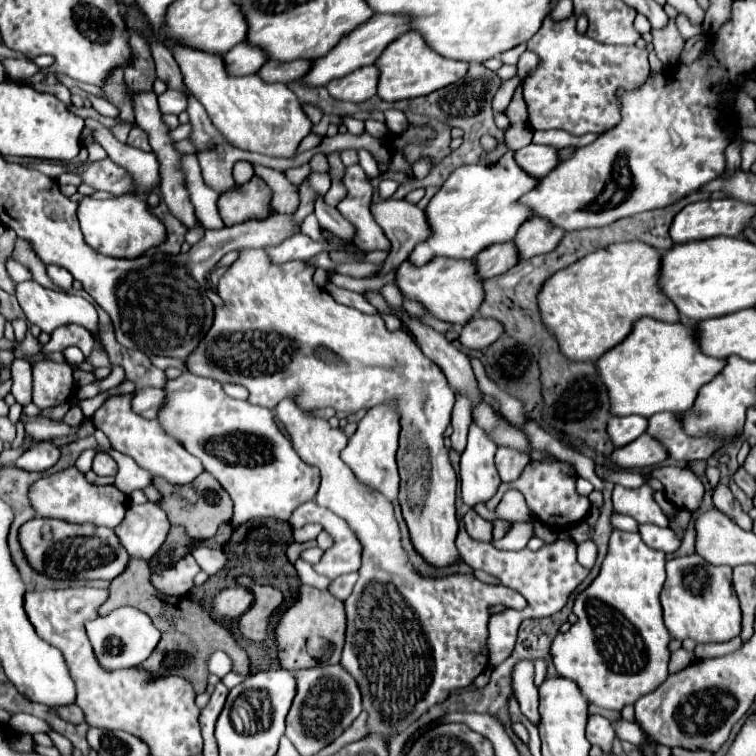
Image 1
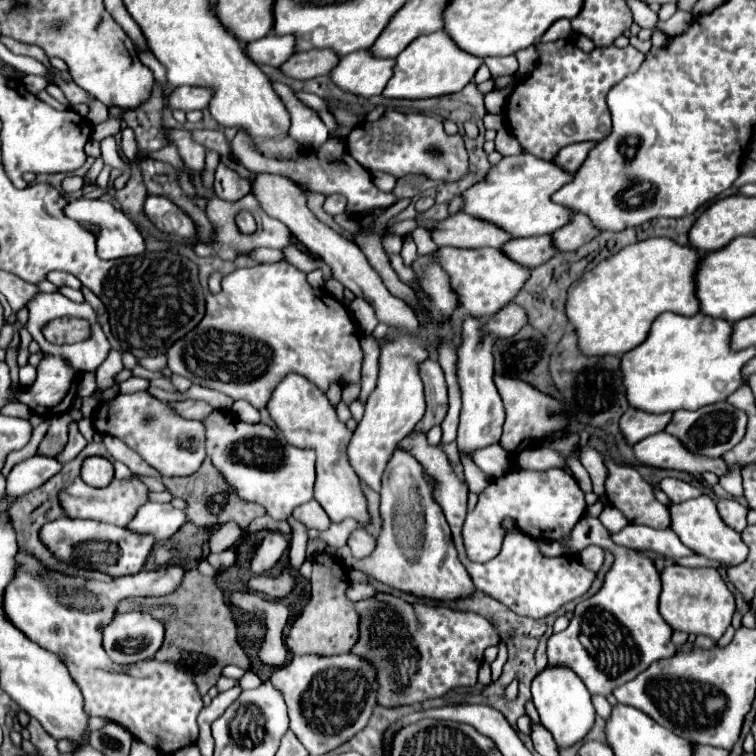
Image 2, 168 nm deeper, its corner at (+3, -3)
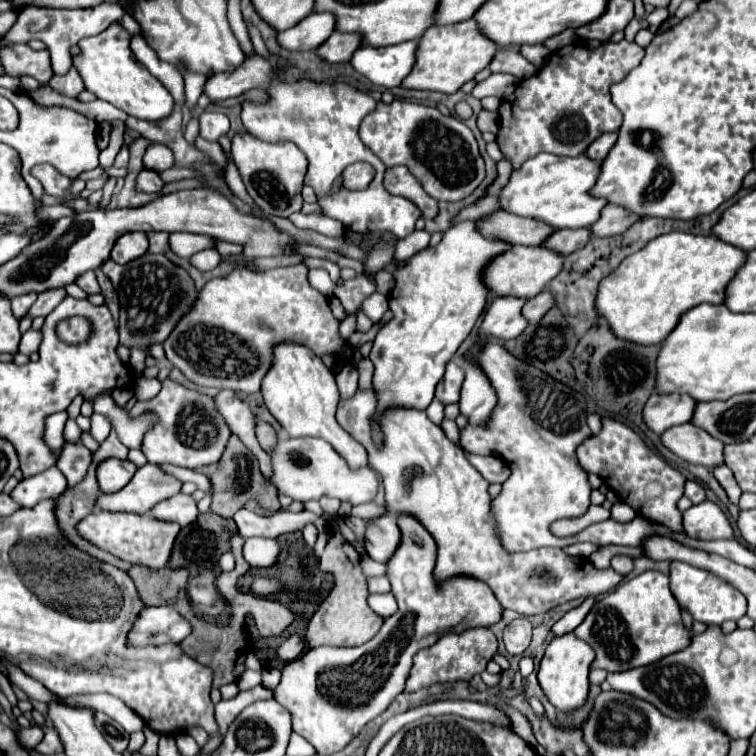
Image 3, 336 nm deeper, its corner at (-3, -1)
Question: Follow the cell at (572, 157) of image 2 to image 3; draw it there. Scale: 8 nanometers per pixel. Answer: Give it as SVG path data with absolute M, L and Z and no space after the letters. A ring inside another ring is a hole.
M608 132L608 134L602 134L596 142L592 142L590 146L588 146L588 150L584 152L590 160L596 160L596 162L602 162L602 158L606 158L606 154L608 154L608 150L610 150L610 146L616 142L616 138L618 138L618 134L616 132Z

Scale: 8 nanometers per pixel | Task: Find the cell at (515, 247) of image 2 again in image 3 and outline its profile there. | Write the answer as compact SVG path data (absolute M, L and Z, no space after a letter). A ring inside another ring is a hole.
M578 228L578 230L556 230L554 234L550 234L542 246L560 254L560 256L566 256L578 248L582 248L586 242L590 240L590 230L588 228Z

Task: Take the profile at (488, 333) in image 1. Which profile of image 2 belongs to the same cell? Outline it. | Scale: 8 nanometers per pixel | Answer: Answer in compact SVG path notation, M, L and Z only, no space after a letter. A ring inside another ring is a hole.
M510 302L500 312L496 312L484 328L488 332L494 332L500 338L508 338L508 336L514 336L516 332L520 332L520 328L524 328L526 324L528 324L528 316L526 316L524 308Z

